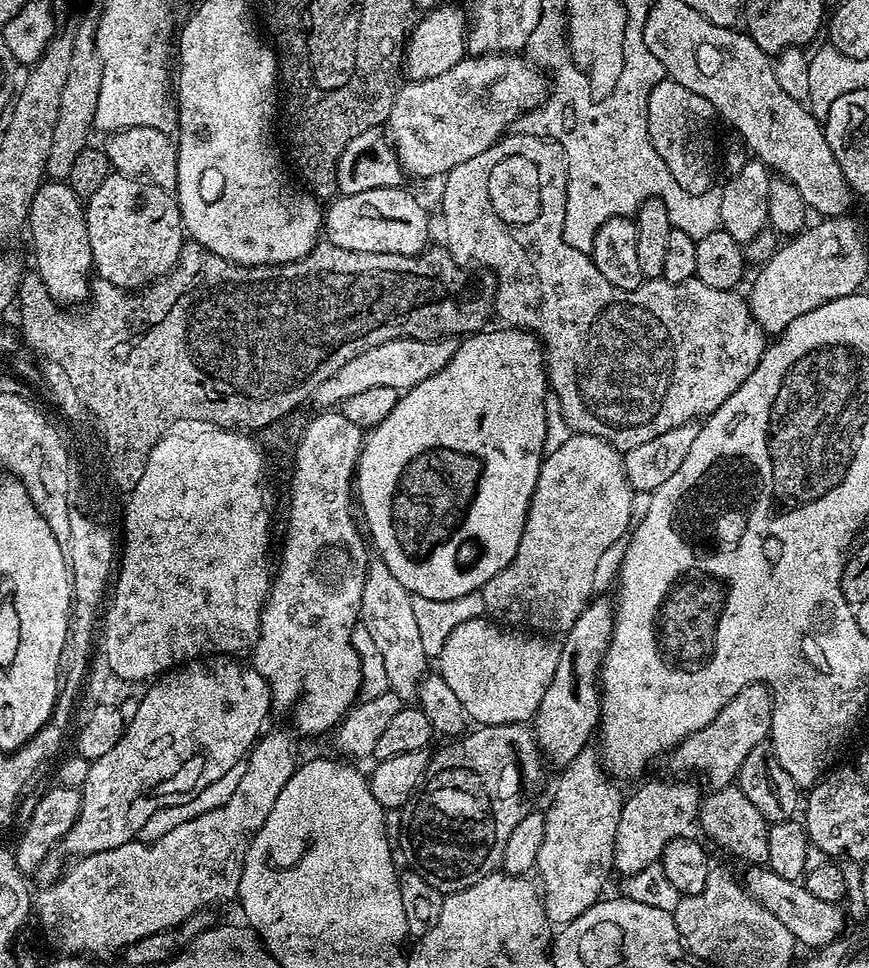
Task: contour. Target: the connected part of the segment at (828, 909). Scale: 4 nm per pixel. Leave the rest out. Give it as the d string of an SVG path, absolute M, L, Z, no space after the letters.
M752 866L748 869L750 870L744 880L751 899L765 912L774 914L774 918L778 918L778 922L782 922L782 926L790 930L797 945L804 947L805 944L808 950L815 950L845 935L844 912L840 904L821 902L819 898L814 898L814 894L810 894L810 890L804 888L803 883L778 878L778 874L774 874L767 866Z

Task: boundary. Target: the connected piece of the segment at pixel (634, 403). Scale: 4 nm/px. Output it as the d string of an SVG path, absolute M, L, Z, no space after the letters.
M513 134L505 135L497 140L494 146L490 146L486 150L482 150L482 154L478 154L478 158L470 158L470 162L462 162L462 166L454 166L443 177L444 193L440 196L440 212L444 215L444 240L448 243L446 248L447 255L453 256L456 263L464 266L467 265L467 260L477 260L480 264L485 264L490 271L496 272L496 288L494 284L494 312L498 317L501 316L503 323L508 326L515 326L524 329L525 332L531 332L537 340L540 341L540 347L544 349L544 366L548 373L548 383L550 390L554 394L558 394L558 402L562 406L562 418L566 418L569 429L573 433L581 436L593 436L594 438L602 438L610 447L615 448L617 452L623 454L629 452L631 448L642 446L642 442L650 442L650 438L658 438L658 434L666 434L666 430L674 430L683 424L691 424L699 421L701 418L711 416L714 410L718 410L718 406L722 406L722 402L726 402L726 398L730 398L730 394L734 394L734 390L738 390L738 386L742 386L742 382L746 382L746 378L750 378L750 374L754 374L754 370L758 366L758 362L762 358L766 347L766 333L764 327L758 323L755 317L752 316L752 310L747 299L744 300L739 296L739 291L733 290L714 290L714 286L706 286L706 282L695 278L686 282L678 282L671 284L662 278L659 280L645 280L643 284L638 286L638 290L622 290L618 286L610 286L610 282L606 282L606 278L602 278L602 274L598 274L598 266L594 266L591 255L582 250L574 250L574 246L570 246L564 237L564 219L566 218L566 194L568 193L568 162L564 159L564 151L559 144L545 138L540 134L527 134L528 136L512 136Z

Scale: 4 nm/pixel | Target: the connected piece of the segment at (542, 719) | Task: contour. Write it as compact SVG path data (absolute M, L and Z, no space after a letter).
M593 599L582 610L578 622L568 632L563 633L558 658L558 670L554 670L554 678L550 678L550 686L546 686L546 694L542 694L542 702L534 717L534 735L536 746L541 757L553 764L556 770L568 765L583 748L589 747L591 738L600 727L600 690L598 687L598 671L604 661L608 643L612 640L612 621L614 619L614 604L611 599Z

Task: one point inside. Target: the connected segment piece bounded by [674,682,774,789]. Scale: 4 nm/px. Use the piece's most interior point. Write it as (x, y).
(718, 750)

